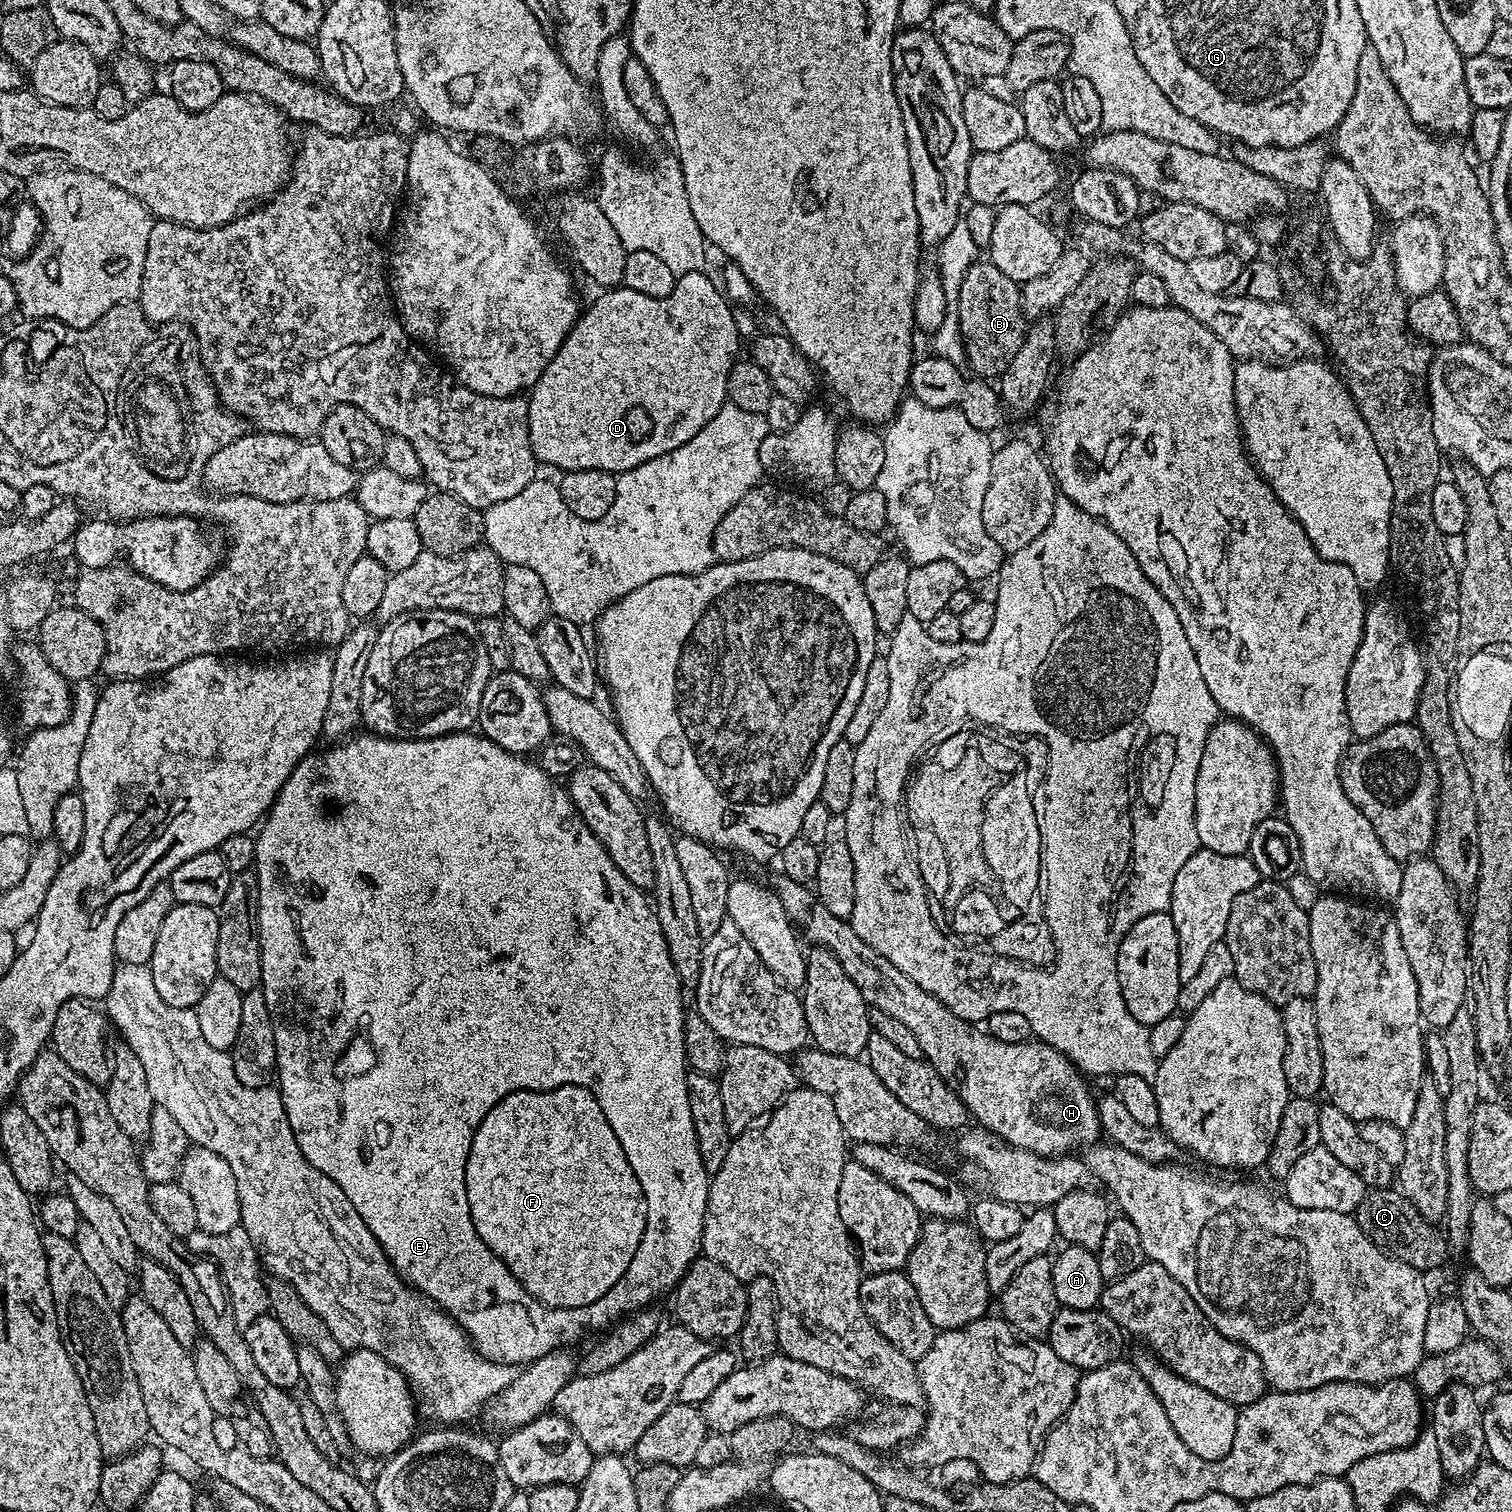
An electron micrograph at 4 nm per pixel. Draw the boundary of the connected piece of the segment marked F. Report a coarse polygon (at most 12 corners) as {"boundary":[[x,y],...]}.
{"boundary":[[573,1084],[466,1158],[478,1238],[545,1308],[624,1279],[644,1191]]}

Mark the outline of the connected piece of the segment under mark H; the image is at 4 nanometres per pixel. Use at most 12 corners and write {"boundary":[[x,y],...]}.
{"boundary":[[774,887],[869,1008],[910,1029],[969,1117],[1039,1156],[1101,1139],[1097,1097],[1057,1048],[998,1042],[834,918]]}

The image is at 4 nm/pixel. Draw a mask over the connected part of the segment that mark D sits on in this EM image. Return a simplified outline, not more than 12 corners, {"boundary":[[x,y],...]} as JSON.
{"boundary":[[706,274],[617,286],[527,393],[541,465],[619,474],[728,400]]}

